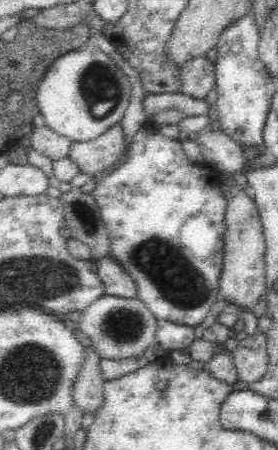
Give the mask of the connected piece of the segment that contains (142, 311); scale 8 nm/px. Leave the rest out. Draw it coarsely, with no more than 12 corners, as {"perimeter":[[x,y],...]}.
{"perimeter":[[104,294],[78,323],[101,359],[144,356],[157,318]]}

